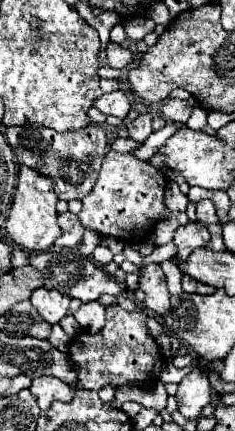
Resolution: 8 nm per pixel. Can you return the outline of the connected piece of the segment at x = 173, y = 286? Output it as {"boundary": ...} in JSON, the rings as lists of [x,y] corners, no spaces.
{"boundary":[[[165,260],[165,262],[161,262],[161,268],[163,268],[165,276],[167,276],[167,286],[169,286],[171,296],[175,296],[175,298],[183,296],[183,288],[181,288],[181,270],[179,270],[179,266],[175,264],[175,260]]]}

